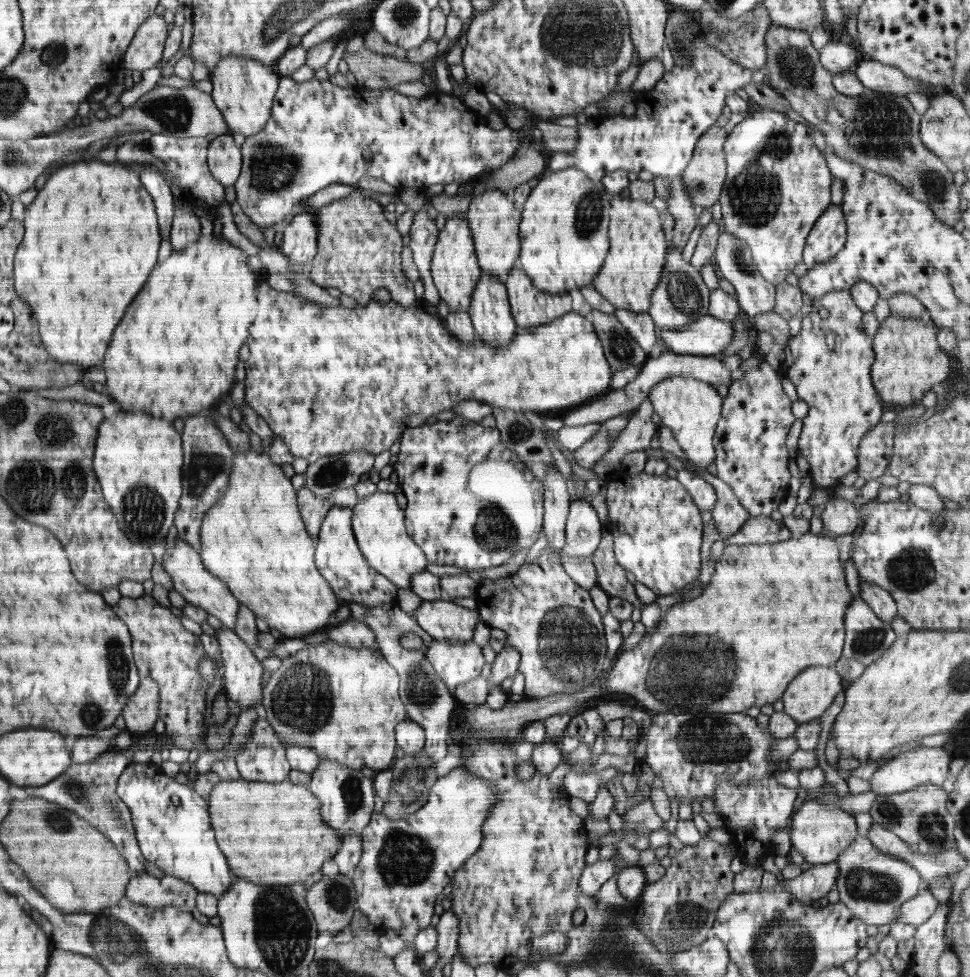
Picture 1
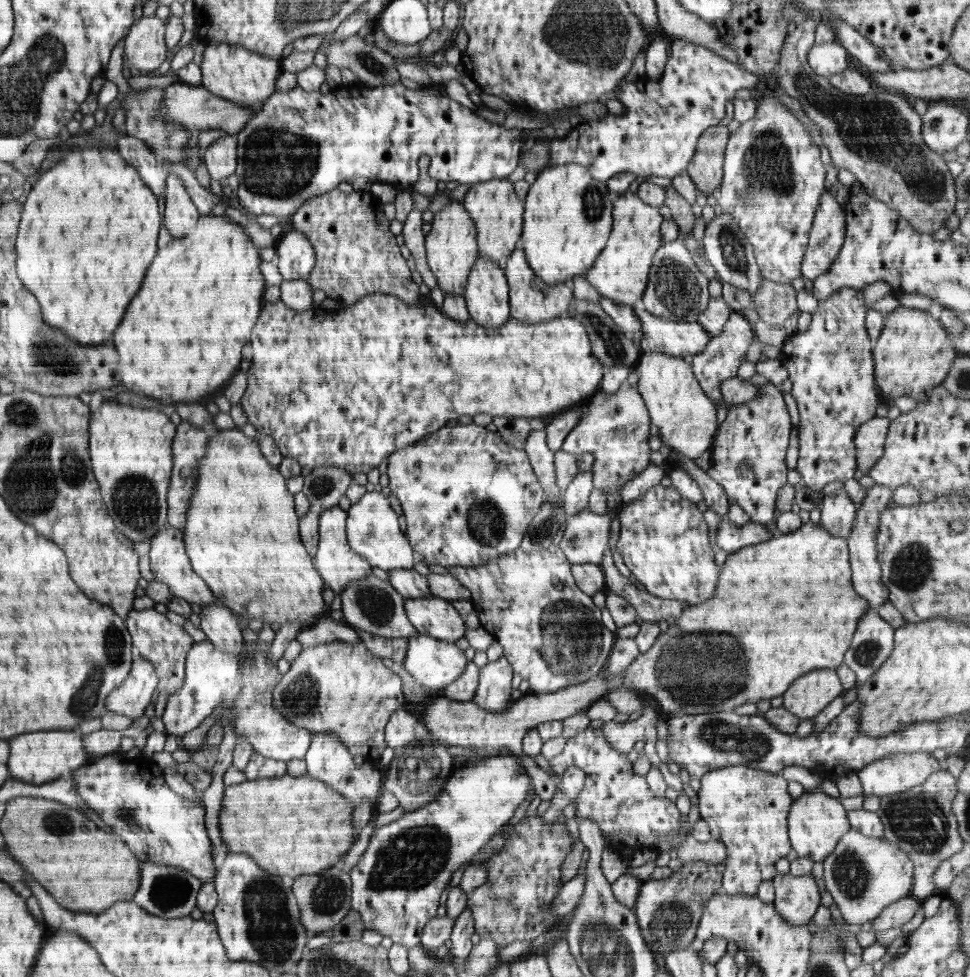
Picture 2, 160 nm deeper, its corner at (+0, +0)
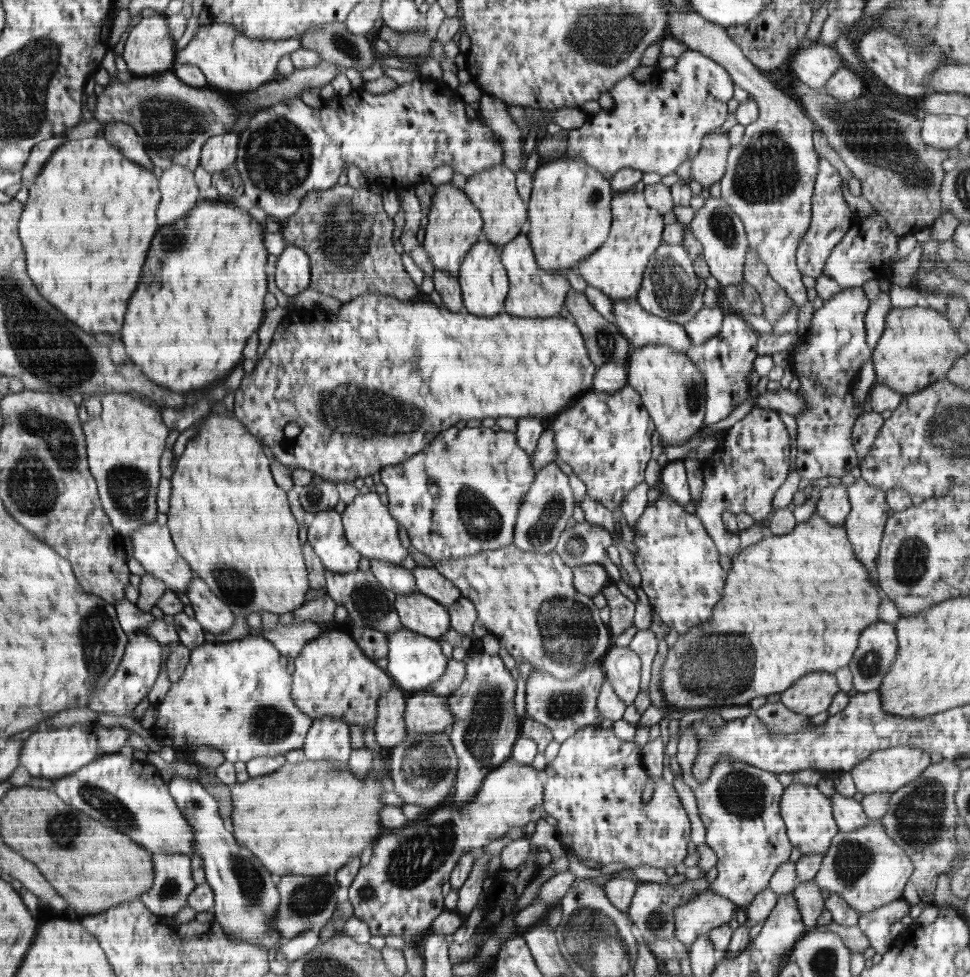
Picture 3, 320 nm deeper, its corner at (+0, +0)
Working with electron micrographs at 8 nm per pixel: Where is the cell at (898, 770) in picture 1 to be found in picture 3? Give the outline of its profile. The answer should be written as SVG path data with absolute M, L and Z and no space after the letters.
M892 747L878 750L872 756L868 756L867 760L856 764L856 767L850 771L850 775L852 775L858 793L863 795L878 792L892 794L905 784L916 780L918 776L922 776L922 772L925 772L926 768L930 766L931 754L928 751L919 748Z

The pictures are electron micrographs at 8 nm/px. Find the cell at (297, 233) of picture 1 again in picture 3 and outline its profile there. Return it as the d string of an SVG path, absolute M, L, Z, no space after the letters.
M287 245L276 263L276 286L295 297L309 288L310 280L310 257L298 246Z

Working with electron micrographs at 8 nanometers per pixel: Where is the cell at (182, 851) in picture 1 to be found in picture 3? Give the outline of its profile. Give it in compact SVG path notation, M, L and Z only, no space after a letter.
M120 753L102 754L93 763L82 767L72 775L61 779L51 779L56 794L66 804L86 812L94 820L126 833L132 840L149 849L152 855L182 854L191 856L193 848L193 828L180 812L174 797L170 795L160 772L141 756L134 760L124 758Z

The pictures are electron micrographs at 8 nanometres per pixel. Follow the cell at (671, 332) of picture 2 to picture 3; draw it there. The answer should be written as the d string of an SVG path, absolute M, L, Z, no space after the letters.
M637 297L613 301L614 324L630 346L666 345L680 353L692 346L684 326L646 312L637 302Z

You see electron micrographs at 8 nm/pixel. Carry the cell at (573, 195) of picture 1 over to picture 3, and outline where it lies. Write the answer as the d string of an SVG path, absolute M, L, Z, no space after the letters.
M568 157L557 160L542 160L533 173L533 187L527 204L527 217L530 229L527 233L536 263L546 272L564 272L574 269L582 260L594 254L606 242L611 229L611 200L614 191L610 181L594 167L580 159Z

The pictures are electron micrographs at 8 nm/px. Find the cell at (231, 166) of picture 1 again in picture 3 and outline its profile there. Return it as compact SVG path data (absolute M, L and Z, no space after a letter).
M239 133L211 136L201 148L199 164L211 174L225 171L237 161Z

